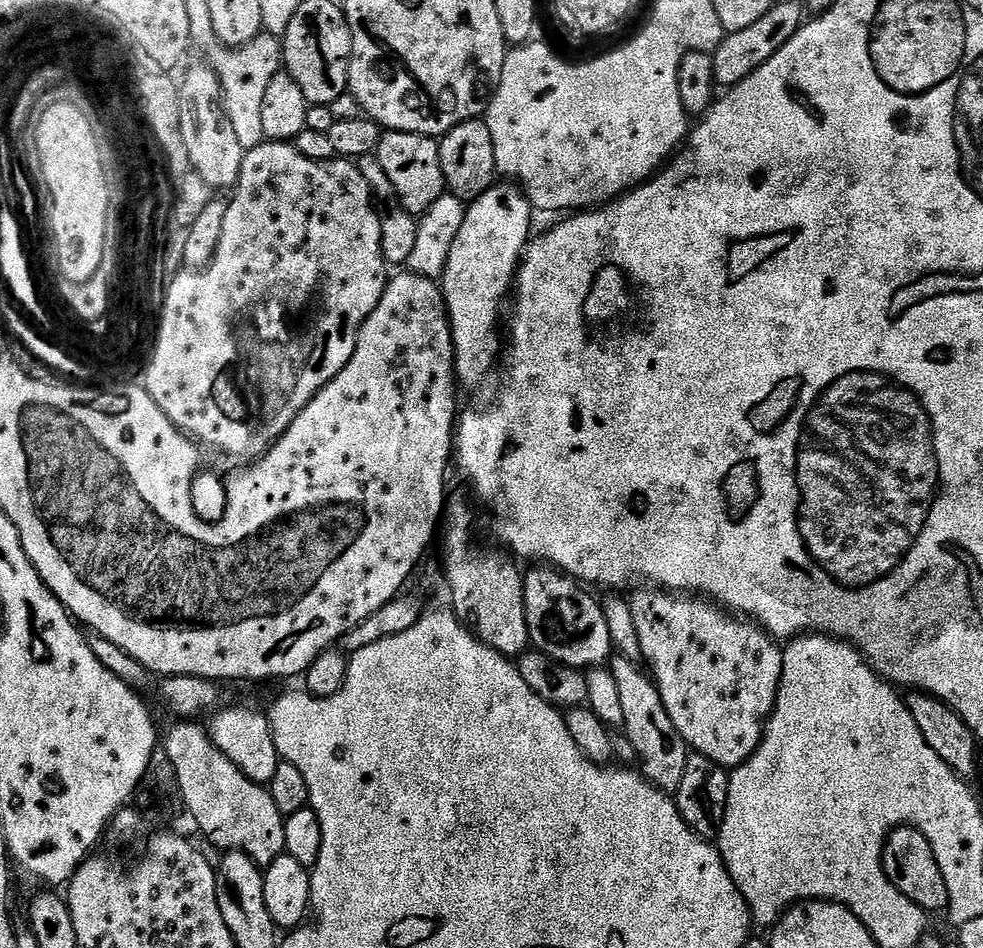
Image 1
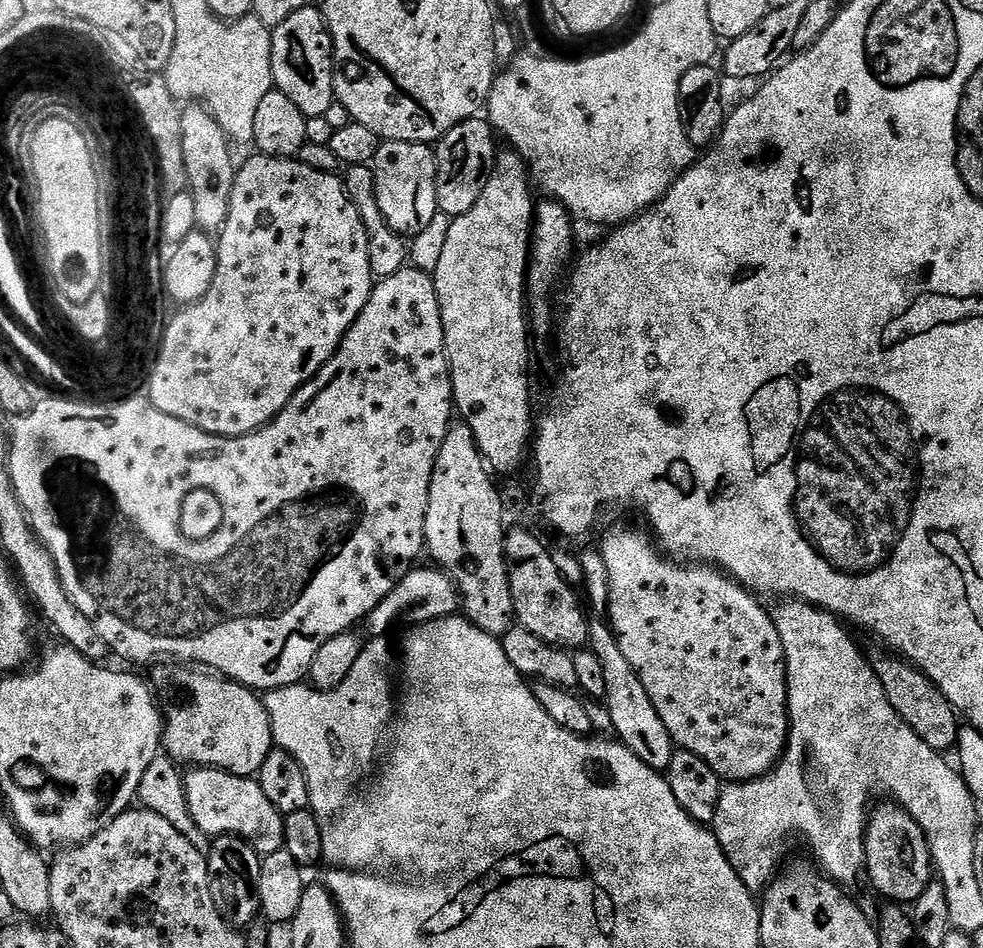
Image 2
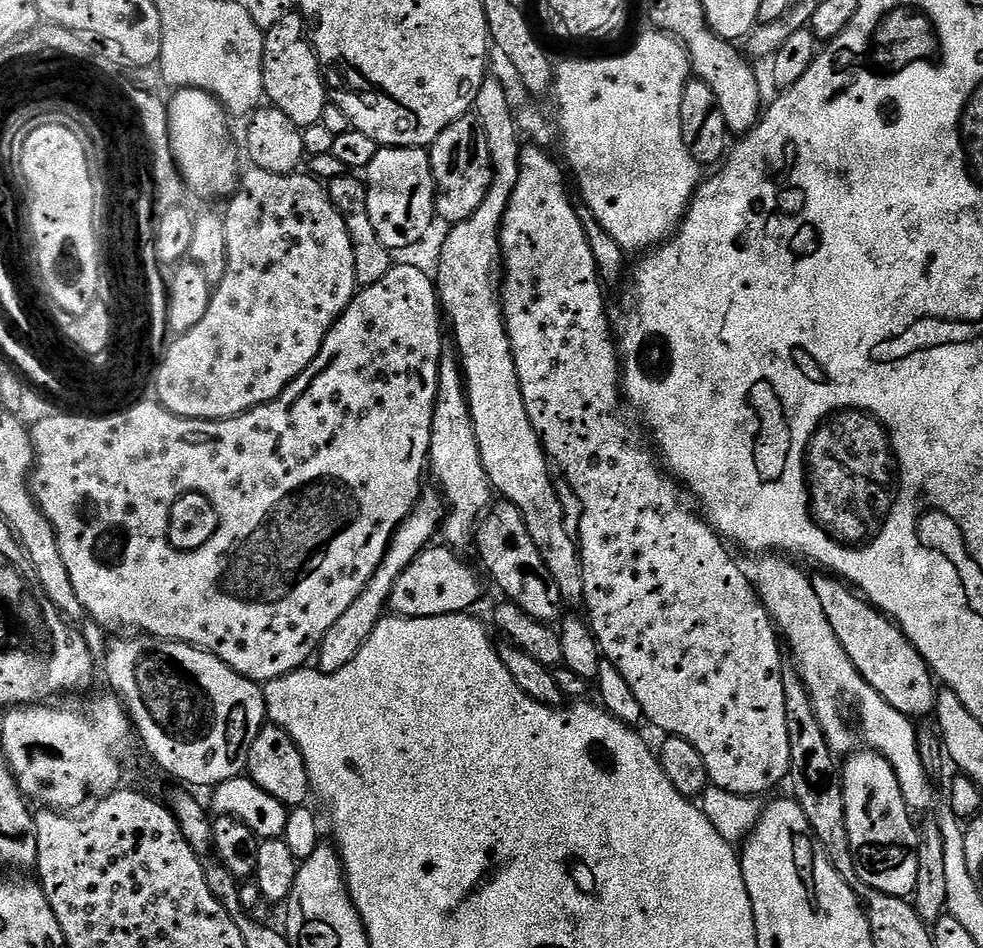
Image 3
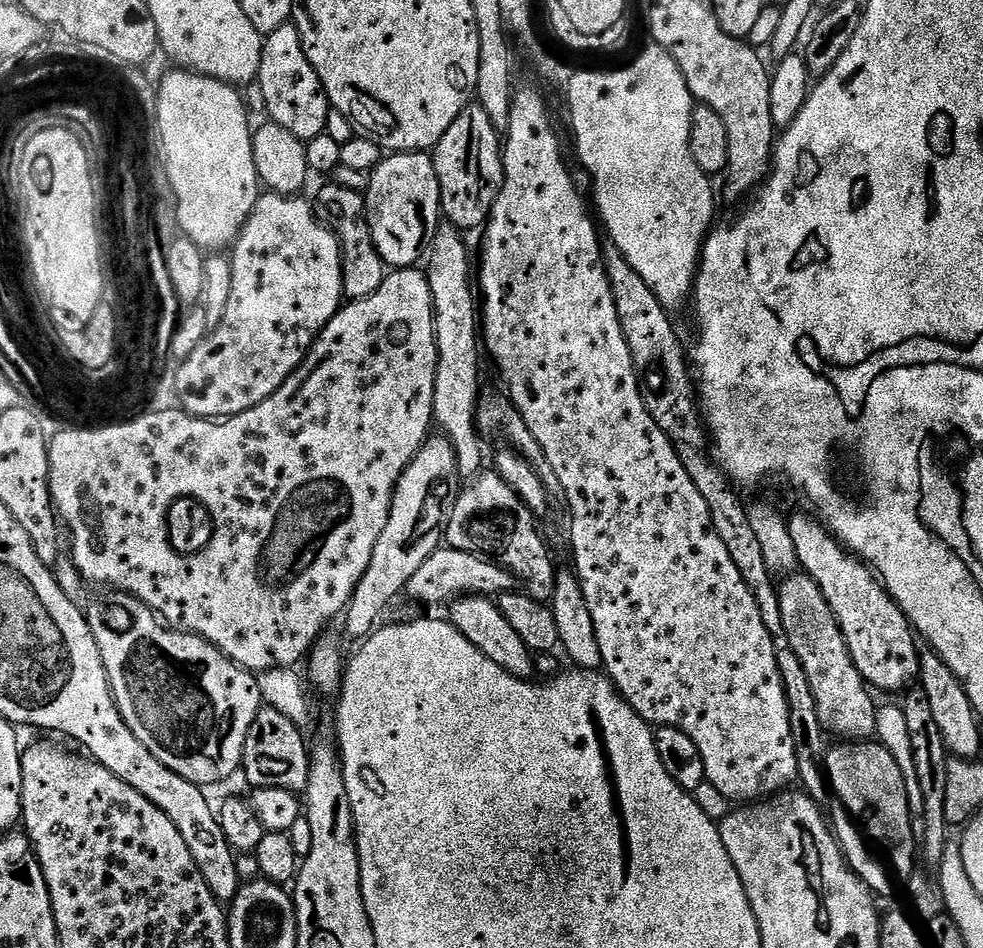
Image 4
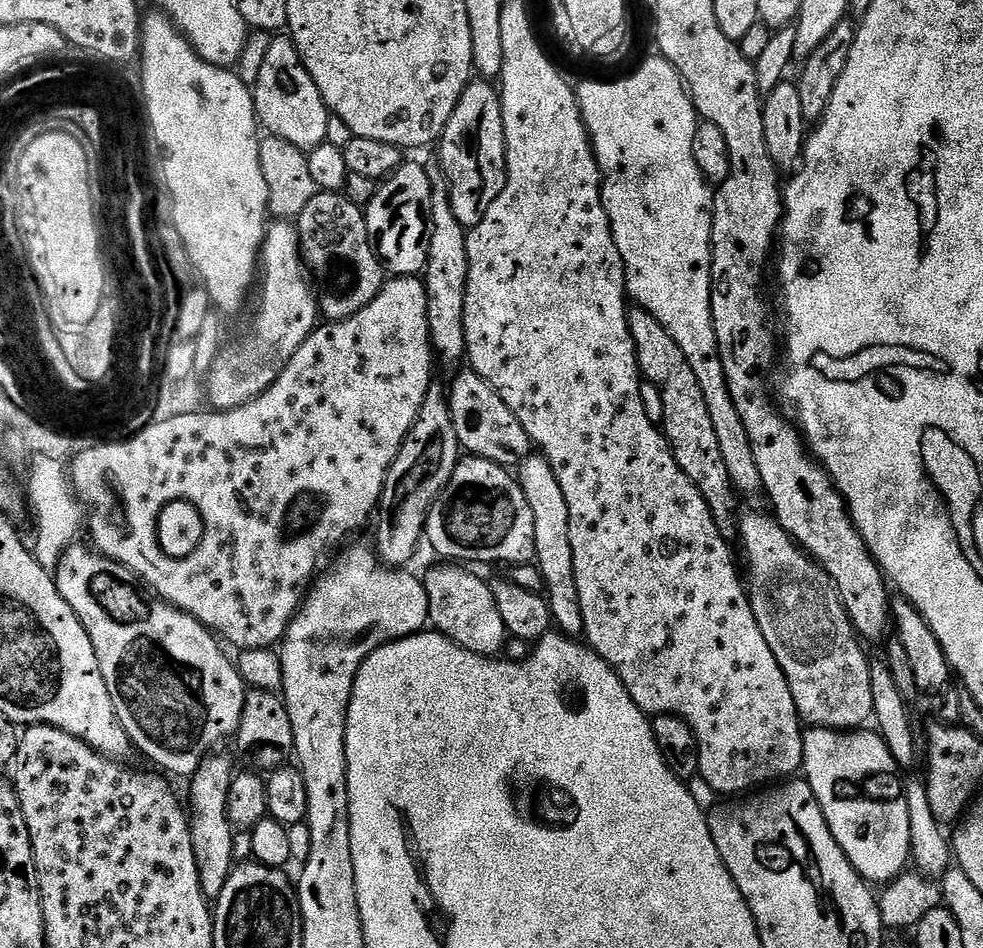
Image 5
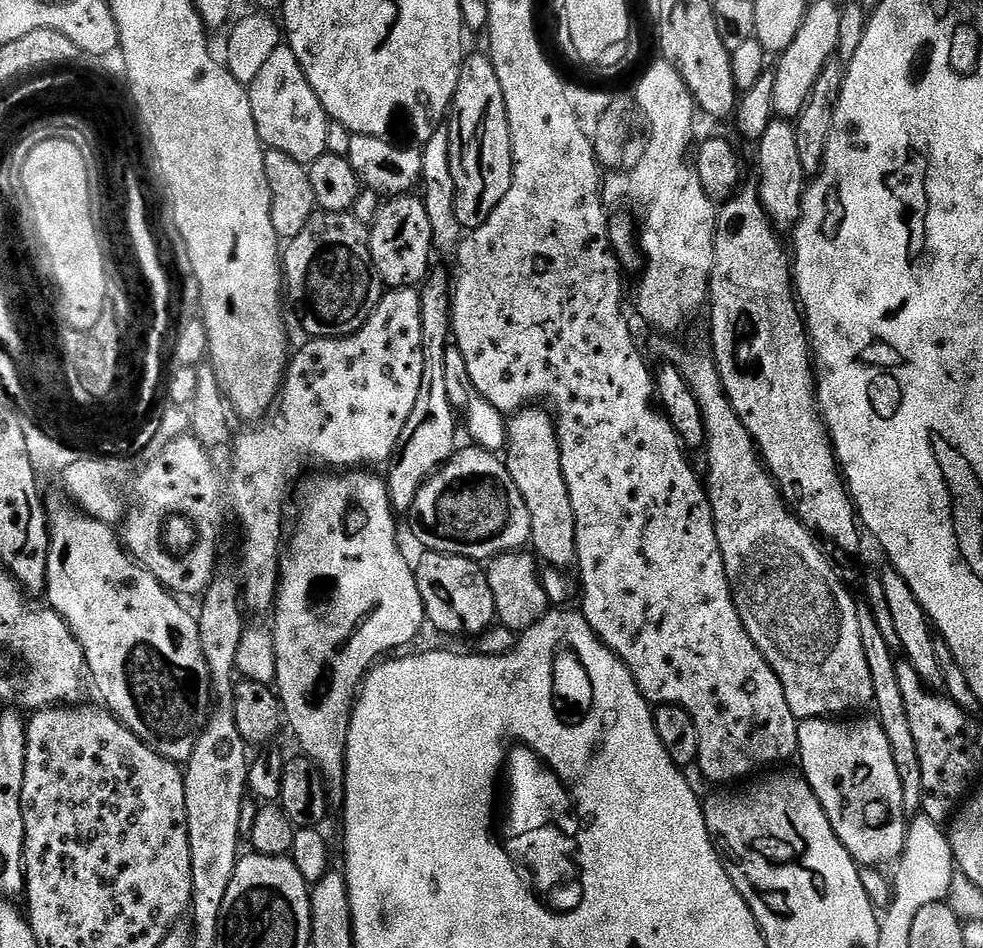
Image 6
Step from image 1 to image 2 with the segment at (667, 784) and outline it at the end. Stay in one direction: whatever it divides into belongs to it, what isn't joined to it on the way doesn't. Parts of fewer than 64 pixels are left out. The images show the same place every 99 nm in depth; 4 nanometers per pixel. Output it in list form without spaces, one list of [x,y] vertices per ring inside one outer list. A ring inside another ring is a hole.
[[[588,612],[588,644],[591,652],[598,658],[598,662],[602,662],[602,671],[606,674],[606,694],[602,697],[602,704],[608,707],[612,728],[617,732],[613,733],[621,744],[625,744],[631,752],[638,754],[638,758],[642,758],[642,762],[646,766],[650,766],[658,773],[667,773],[672,755],[678,749],[670,738],[670,730],[666,730],[662,718],[658,718],[658,710],[654,710],[654,702],[650,702],[650,694],[646,694],[646,686],[642,686],[642,678],[638,678],[638,674],[634,674],[634,666],[630,666],[626,654],[622,654],[622,646],[618,646],[618,638],[614,634],[611,623],[606,619],[605,613]]]

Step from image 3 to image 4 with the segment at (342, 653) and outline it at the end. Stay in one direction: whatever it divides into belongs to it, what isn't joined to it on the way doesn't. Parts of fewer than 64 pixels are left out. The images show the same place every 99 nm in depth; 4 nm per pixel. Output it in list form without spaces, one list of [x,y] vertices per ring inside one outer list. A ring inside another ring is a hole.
[[[443,434],[429,435],[418,450],[418,454],[410,462],[410,466],[406,466],[402,478],[398,478],[396,489],[392,492],[390,518],[386,518],[386,526],[378,538],[378,543],[374,545],[374,554],[370,554],[370,566],[366,566],[366,574],[353,590],[352,601],[342,613],[344,628],[356,639],[356,642],[363,641],[372,635],[378,624],[376,619],[387,610],[388,603],[396,595],[401,595],[405,591],[411,576],[422,567],[422,562],[425,562],[441,547],[448,527],[448,514],[452,511],[452,502],[458,492],[456,480],[458,481],[458,469],[456,451],[452,449],[452,443]]]

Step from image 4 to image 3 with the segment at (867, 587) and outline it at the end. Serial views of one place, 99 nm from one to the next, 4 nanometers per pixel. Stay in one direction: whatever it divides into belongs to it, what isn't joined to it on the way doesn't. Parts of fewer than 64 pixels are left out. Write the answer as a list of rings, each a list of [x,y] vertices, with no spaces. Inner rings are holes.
[[[831,574],[819,575],[812,576],[814,594],[818,594],[818,602],[822,602],[822,610],[826,610],[826,618],[830,626],[834,626],[834,634],[838,634],[842,648],[850,654],[858,674],[862,674],[868,685],[878,690],[878,694],[903,716],[931,717],[936,710],[938,681],[910,638],[906,638],[904,631],[890,617],[864,599],[851,584]]]

